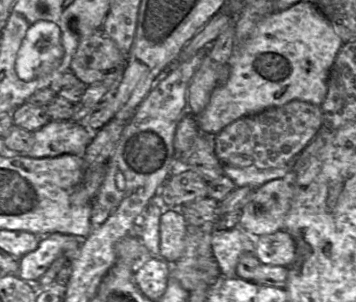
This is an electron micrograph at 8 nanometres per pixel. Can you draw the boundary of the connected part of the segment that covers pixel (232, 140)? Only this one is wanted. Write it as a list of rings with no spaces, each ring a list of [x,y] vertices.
[[[293,100],[239,118],[214,136],[214,152],[223,164],[235,167],[276,168],[291,163],[323,125],[320,106]]]

